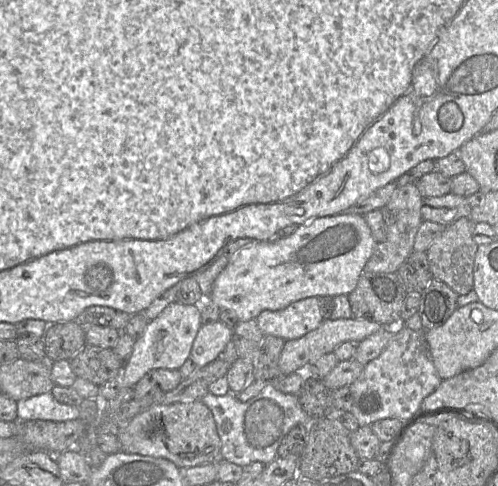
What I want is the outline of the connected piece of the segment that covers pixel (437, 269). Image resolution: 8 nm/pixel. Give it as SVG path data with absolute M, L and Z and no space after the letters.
M462 217L446 225L426 250L432 277L444 282L458 295L473 290L473 268L478 248L473 239L474 224L470 217Z

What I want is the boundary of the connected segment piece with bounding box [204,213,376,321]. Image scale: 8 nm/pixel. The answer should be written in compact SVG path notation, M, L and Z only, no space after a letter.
M340 213L319 217L297 226L289 236L249 241L230 258L216 278L210 297L204 302L211 302L220 309L233 310L239 321L249 321L256 320L265 310L282 310L305 298L348 295L355 289L375 246L376 242L363 215Z

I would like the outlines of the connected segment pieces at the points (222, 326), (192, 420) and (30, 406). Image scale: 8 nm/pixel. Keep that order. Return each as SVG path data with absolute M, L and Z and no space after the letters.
M221 320L204 324L194 341L190 358L198 367L219 359L227 344L233 340L234 330Z
M202 402L155 405L136 415L117 430L122 452L172 461L181 469L217 463L222 443L211 410Z
M51 392L32 396L17 401L19 421L48 420L66 421L80 417L80 406L73 406L57 401Z

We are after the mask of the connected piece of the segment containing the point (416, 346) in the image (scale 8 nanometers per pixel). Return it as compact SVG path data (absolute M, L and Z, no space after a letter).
M400 323L380 355L364 366L360 376L349 386L353 405L351 412L359 427L370 426L386 418L398 418L402 424L430 409L421 408L422 401L442 382L433 364L424 330L413 330Z

